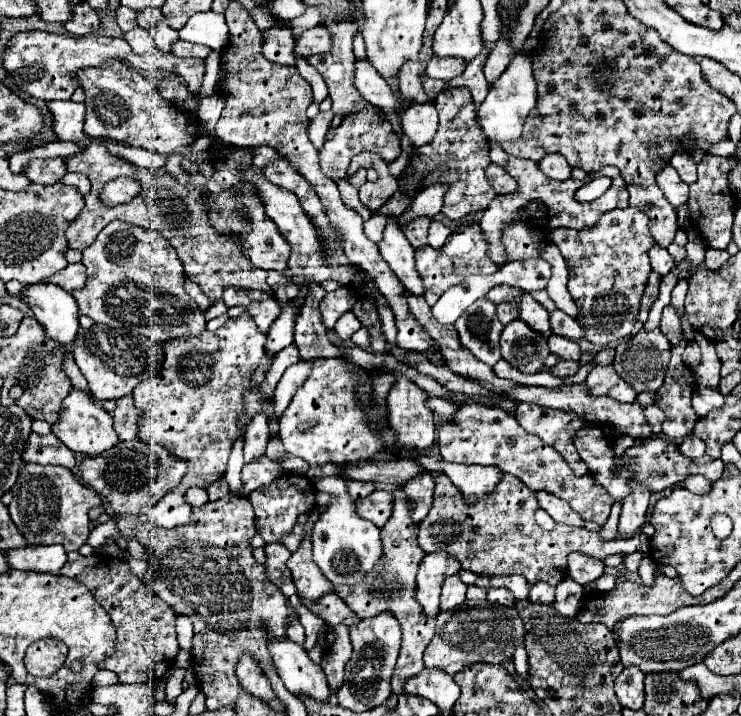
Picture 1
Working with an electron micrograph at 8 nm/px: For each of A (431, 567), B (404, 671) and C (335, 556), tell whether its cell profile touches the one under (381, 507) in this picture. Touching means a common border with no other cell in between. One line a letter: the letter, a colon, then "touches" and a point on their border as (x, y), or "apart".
A: apart
B: touches (391, 511)
C: touches (364, 518)

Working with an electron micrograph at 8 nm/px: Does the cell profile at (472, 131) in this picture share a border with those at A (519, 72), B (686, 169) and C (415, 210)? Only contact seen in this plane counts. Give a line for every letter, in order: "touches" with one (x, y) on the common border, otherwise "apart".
A: touches (483, 133)
B: apart
C: touches (434, 185)

